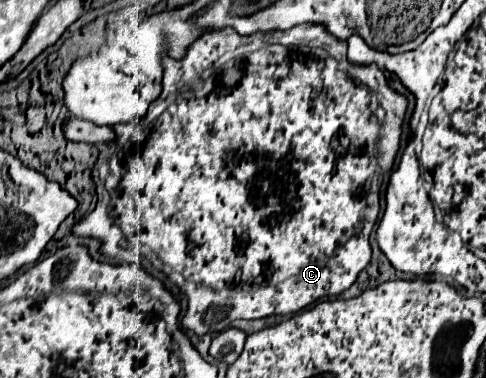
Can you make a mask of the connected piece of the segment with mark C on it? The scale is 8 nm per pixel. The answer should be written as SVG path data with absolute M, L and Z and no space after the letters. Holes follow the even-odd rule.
M302 24L286 32L252 36L240 36L235 30L226 28L222 32L210 32L198 38L190 46L188 58L180 62L166 58L164 90L148 110L154 111L154 121L166 108L168 110L156 120L156 128L150 130L144 144L116 156L112 154L122 146L122 142L130 138L130 128L114 126L118 138L108 146L108 150L100 152L100 160L92 170L98 204L92 214L74 226L74 234L100 238L100 250L110 258L130 260L128 244L138 244L140 252L158 270L162 270L164 264L170 266L172 282L176 282L188 296L188 312L182 324L184 328L194 330L198 336L218 334L238 318L254 320L272 314L294 314L322 296L336 296L350 288L358 272L364 270L371 260L372 249L368 244L368 236L377 223L380 210L376 203L368 204L366 210L364 192L365 188L368 195L368 186L371 186L369 190L372 193L379 193L385 173L380 170L380 166L378 168L374 158L378 124L374 116L376 102L378 108L384 110L382 122L402 122L406 114L406 98L386 84L382 70L376 66L348 64L350 68L344 68L344 72L338 70L338 62L334 58L344 56L344 52L346 42L332 40L332 36L328 36L322 26ZM227 50L238 50L246 58L232 60L232 70L224 72L224 78L200 80L204 70L214 66L214 62ZM110 196L112 216L120 220L124 234L108 212Z

